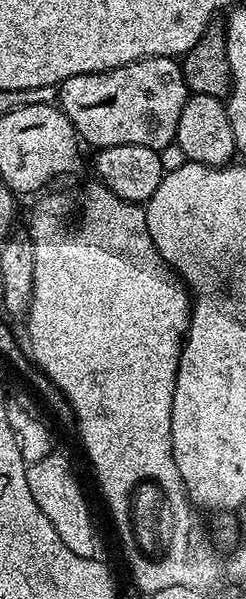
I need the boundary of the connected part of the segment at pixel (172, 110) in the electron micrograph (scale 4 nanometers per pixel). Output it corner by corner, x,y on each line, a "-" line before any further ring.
143,57
117,69
104,73
83,73
66,79
58,86
58,105
76,128
79,140
86,146
96,145
97,150
109,149
115,145
141,145
157,151
175,142
178,131
178,115
187,103
190,90
184,82
184,70
179,60
171,57

